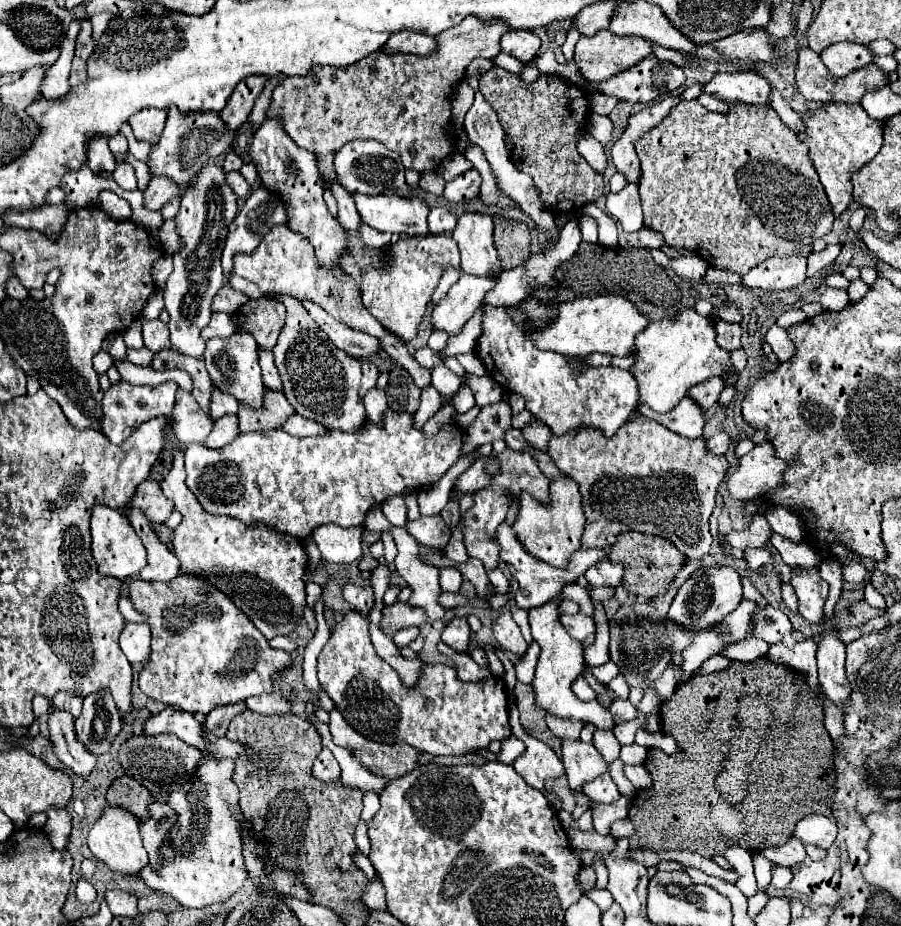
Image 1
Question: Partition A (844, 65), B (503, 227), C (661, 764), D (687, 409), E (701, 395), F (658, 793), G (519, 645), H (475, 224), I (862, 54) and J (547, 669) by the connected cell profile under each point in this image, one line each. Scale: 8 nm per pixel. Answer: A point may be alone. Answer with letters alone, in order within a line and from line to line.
A I
B
C F
D
E
G
H
J

